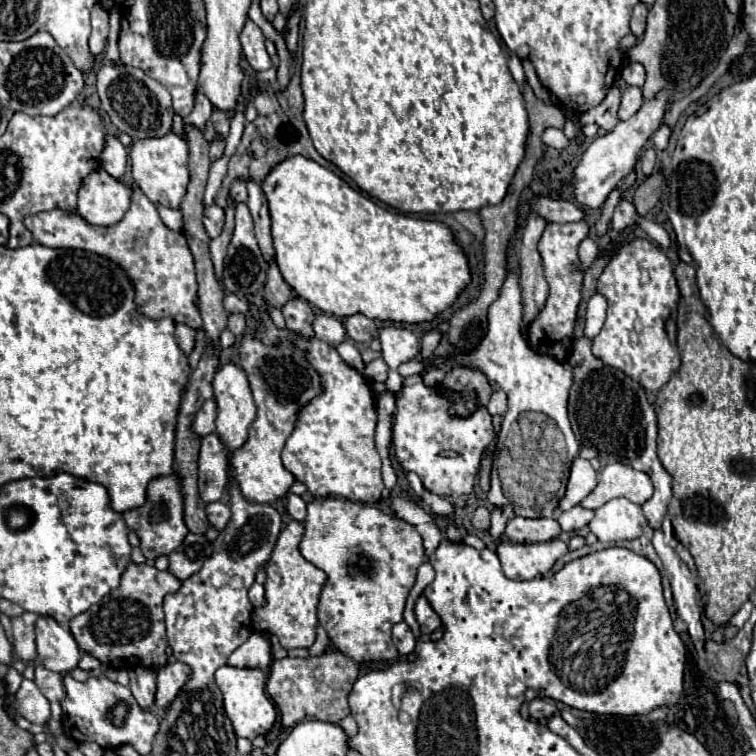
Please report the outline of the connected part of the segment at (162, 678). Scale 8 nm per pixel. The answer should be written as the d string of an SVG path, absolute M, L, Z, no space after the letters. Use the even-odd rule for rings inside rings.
M173 662L163 666L157 672L157 694L155 694L155 708L167 708L173 698L179 694L181 686L189 678L189 668L181 662Z

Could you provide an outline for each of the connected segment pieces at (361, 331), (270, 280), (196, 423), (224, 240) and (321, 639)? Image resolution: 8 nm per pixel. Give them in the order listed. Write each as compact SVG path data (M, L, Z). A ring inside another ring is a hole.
M353 314L345 320L345 330L351 340L355 342L371 342L373 336L377 334L377 326L371 318L363 314Z
M277 264L269 266L269 270L267 270L267 284L265 284L265 302L269 304L269 308L273 308L273 306L281 308L289 298L291 298L291 288L283 280Z
M207 400L207 402L201 406L201 410L195 414L193 424L191 424L191 430L193 430L199 438L203 438L203 436L215 432L215 416L217 416L217 406L215 406L213 400Z
M229 200L229 208L225 210L227 218L225 218L225 228L221 232L219 238L211 240L211 258L213 258L213 266L215 266L215 278L221 282L221 274L223 274L223 260L227 254L227 246L233 234L233 202Z
M319 626L319 628L317 628L317 640L315 640L315 644L309 648L309 654L311 654L311 656L321 656L321 654L327 650L327 646L329 646L329 638L327 638L325 630Z

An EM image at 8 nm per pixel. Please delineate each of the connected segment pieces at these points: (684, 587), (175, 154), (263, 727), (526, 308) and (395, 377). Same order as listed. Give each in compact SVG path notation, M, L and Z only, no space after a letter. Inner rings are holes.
M663 530L653 532L651 538L659 558L663 560L665 574L671 582L675 606L677 606L677 616L687 624L687 632L691 636L691 642L697 650L705 646L703 638L703 626L701 626L701 612L697 606L697 586L691 580L689 568L679 560L675 550L669 546L669 538L665 536Z
M169 132L165 138L143 138L135 140L129 152L131 164L133 164L133 178L135 184L145 192L145 196L155 204L165 204L169 208L179 208L187 184L189 184L189 150L187 142L175 134Z
M221 666L215 672L215 682L219 690L223 692L223 704L229 720L233 722L235 734L247 740L253 740L259 734L267 734L275 720L277 720L277 708L273 700L265 692L267 674L265 670L253 670L253 668L235 668L235 666Z
M531 214L521 232L521 246L519 246L519 268L521 268L521 290L523 290L523 324L529 326L537 314L541 312L549 286L543 276L541 256L537 250L537 242L543 234L545 220L537 214Z
M387 326L379 334L383 344L383 360L389 366L389 375L385 382L390 393L398 392L403 378L398 373L399 364L419 356L419 340L417 336L401 326Z

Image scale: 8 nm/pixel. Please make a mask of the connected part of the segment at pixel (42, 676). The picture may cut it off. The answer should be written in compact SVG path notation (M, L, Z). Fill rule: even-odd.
M37 664L35 666L35 680L33 680L39 690L45 694L49 702L59 702L65 698L65 686L63 686L63 676L59 672L51 672L45 666Z

